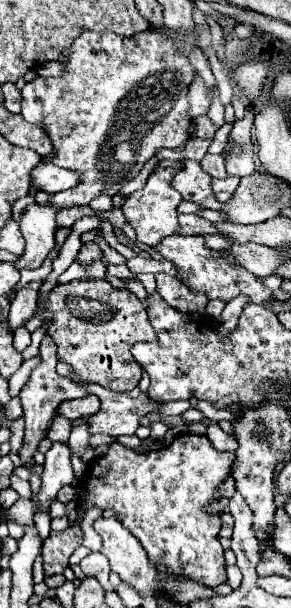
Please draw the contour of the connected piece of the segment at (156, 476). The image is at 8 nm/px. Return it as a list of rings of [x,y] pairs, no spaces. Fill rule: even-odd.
[[[179,434],[169,446],[161,446],[159,450],[145,452],[145,454],[133,452],[121,444],[111,444],[107,454],[93,458],[87,464],[85,476],[79,480],[79,488],[85,492],[83,498],[79,500],[79,518],[63,532],[51,530],[51,534],[43,542],[41,556],[43,556],[45,576],[63,574],[63,570],[67,568],[69,556],[73,554],[73,550],[77,546],[81,546],[83,514],[87,508],[95,506],[101,510],[113,510],[115,516],[119,518],[119,522],[125,528],[131,528],[133,536],[143,544],[149,558],[159,568],[159,574],[163,574],[163,578],[169,574],[177,574],[183,578],[199,580],[201,584],[211,586],[211,588],[225,584],[227,582],[225,558],[223,558],[223,548],[217,540],[217,534],[221,530],[221,514],[219,512],[211,514],[205,510],[205,506],[221,500],[219,486],[231,474],[231,462],[233,460],[235,460],[235,456],[231,452],[215,450],[211,446],[211,442],[207,440],[207,436],[197,436],[197,434]]]

